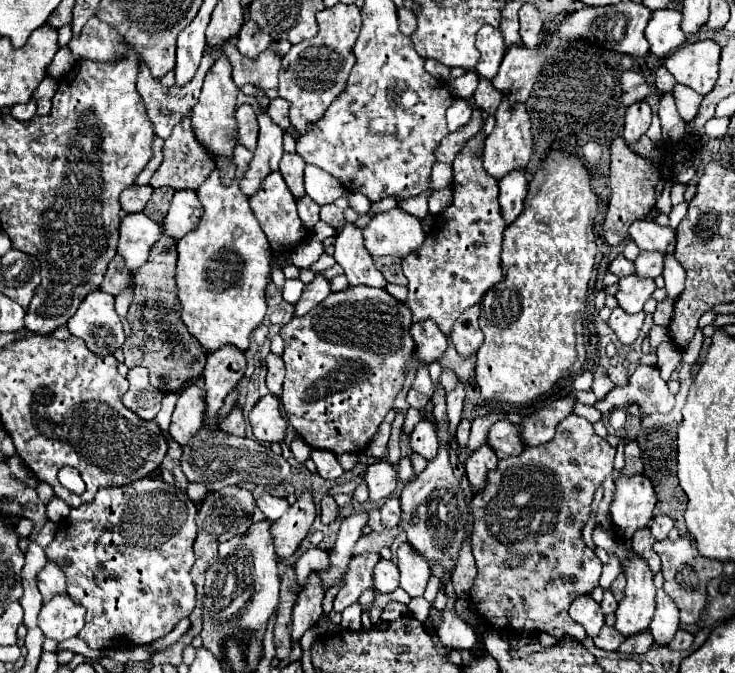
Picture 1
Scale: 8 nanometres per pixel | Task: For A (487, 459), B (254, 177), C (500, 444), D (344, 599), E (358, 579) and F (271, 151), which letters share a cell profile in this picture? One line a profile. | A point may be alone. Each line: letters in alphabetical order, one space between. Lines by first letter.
A
B F
C
D E

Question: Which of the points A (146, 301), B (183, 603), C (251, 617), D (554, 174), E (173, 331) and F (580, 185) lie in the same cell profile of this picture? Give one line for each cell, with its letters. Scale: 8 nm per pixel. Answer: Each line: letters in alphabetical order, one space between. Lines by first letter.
A E
B
C
D F

